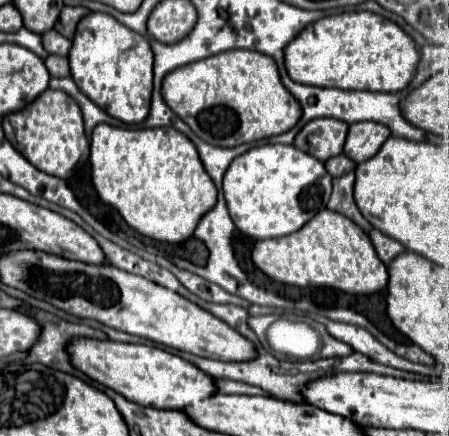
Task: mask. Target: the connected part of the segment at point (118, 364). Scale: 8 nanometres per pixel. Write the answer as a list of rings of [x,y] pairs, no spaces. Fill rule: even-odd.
[[[78,337],[68,343],[68,355],[70,363],[92,381],[110,387],[116,393],[124,395],[128,401],[144,407],[182,409],[216,393],[216,389],[212,389],[212,377],[200,373],[196,365],[184,361],[182,357],[152,345]]]

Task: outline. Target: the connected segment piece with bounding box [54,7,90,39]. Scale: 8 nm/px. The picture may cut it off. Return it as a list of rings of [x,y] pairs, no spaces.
[[[64,7],[64,9],[60,11],[60,17],[58,17],[54,29],[60,31],[66,39],[72,39],[78,21],[80,21],[86,13],[90,13],[86,7]]]

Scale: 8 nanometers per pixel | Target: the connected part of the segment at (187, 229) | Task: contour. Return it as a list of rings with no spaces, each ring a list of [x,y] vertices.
[[[100,123],[90,137],[90,169],[98,197],[118,209],[138,233],[158,241],[186,241],[196,221],[216,205],[218,191],[204,173],[196,147],[174,127],[122,129]]]

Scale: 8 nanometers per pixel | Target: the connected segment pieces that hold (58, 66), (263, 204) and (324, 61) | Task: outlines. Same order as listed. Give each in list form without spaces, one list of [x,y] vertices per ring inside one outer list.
[[[48,55],[44,59],[44,65],[48,67],[52,77],[68,77],[70,75],[70,67],[68,67],[68,59],[60,57],[60,55]]]
[[[262,145],[238,155],[222,181],[224,199],[236,229],[252,239],[284,237],[326,209],[332,177],[316,157],[294,145]]]
[[[344,11],[338,15],[322,17],[306,25],[296,39],[284,47],[284,65],[292,81],[318,87],[338,87],[338,89],[366,89],[366,91],[386,91],[394,93],[404,89],[416,69],[418,47],[410,35],[406,35],[396,23],[370,13],[370,11]]]

